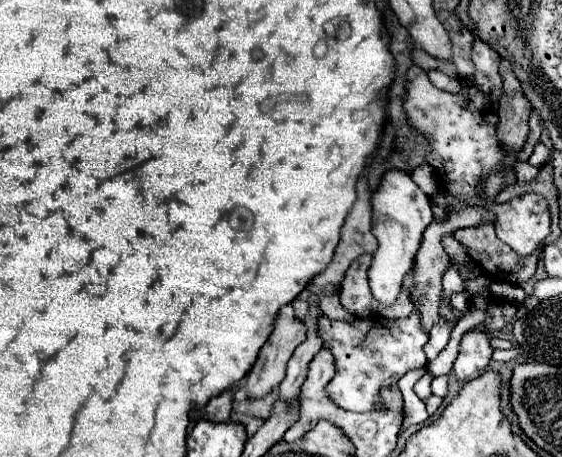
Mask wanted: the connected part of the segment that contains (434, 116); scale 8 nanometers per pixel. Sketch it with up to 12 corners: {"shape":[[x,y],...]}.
{"shape":[[475,37],[477,75],[459,95],[407,71],[411,127],[447,195],[477,199],[497,171],[501,57]]}

